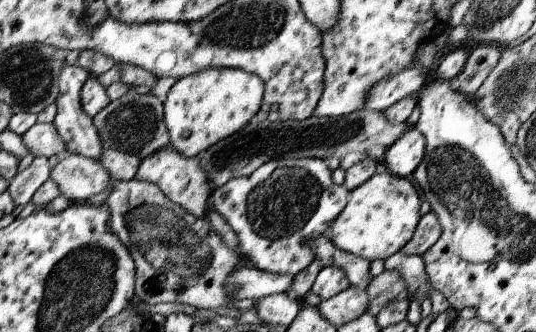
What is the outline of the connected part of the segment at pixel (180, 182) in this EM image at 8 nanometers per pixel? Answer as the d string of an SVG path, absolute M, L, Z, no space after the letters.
M172 147L159 150L142 159L134 179L158 185L168 198L193 214L198 220L207 218L210 211L210 195L214 186L211 185L207 172L202 169L200 156L186 158Z

